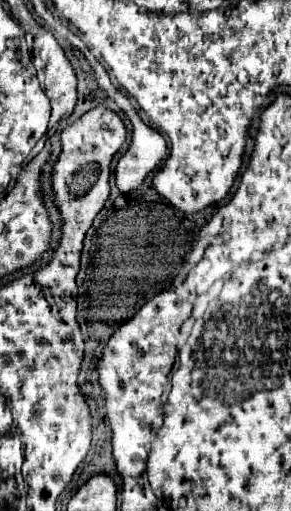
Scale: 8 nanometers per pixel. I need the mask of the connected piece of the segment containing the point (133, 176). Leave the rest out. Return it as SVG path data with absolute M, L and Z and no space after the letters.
M88 56L88 62L90 62L90 66L94 68L94 76L96 76L98 86L108 92L108 96L126 112L126 116L130 118L130 122L132 122L132 126L134 126L134 130L132 130L132 146L126 150L126 154L122 154L122 158L118 160L118 166L116 166L116 186L118 186L118 190L120 190L122 194L128 194L128 192L136 190L136 188L144 182L144 178L146 178L148 174L152 174L152 172L156 172L156 170L160 168L160 164L162 164L162 160L164 160L164 156L166 156L166 140L164 140L164 136L162 136L158 130L150 128L148 124L144 124L144 122L140 120L140 116L138 116L136 108L130 104L130 100L110 82L110 76L108 76L108 72L102 68L102 64L100 64L94 56Z

